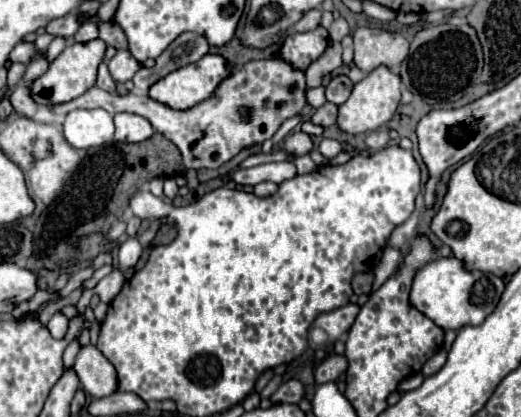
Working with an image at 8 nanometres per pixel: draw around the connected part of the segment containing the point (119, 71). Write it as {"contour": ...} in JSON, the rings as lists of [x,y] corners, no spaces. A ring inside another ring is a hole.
{"contour":[[[128,49],[116,51],[116,55],[108,61],[110,75],[112,75],[114,81],[118,81],[118,83],[124,83],[124,81],[132,79],[134,73],[136,73],[140,67],[142,67],[142,65],[132,57],[132,53],[130,53]]]}

